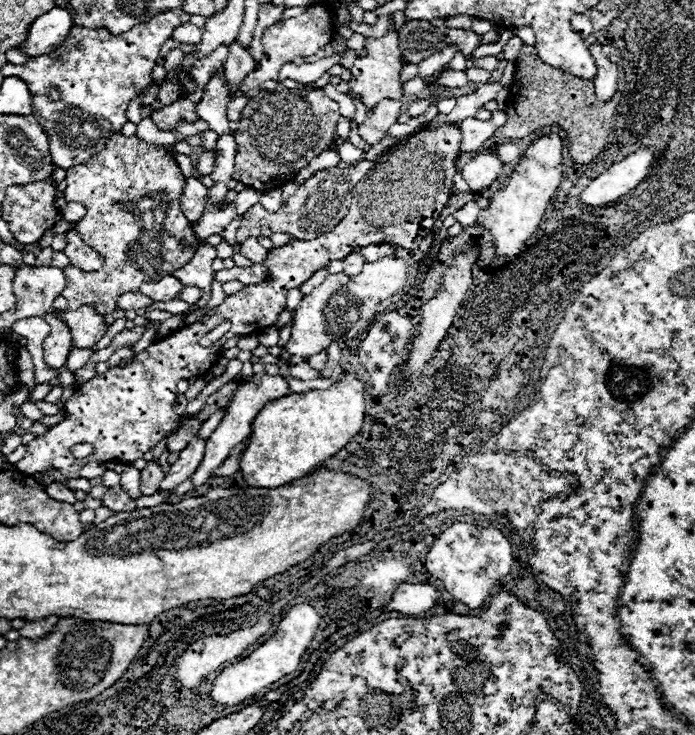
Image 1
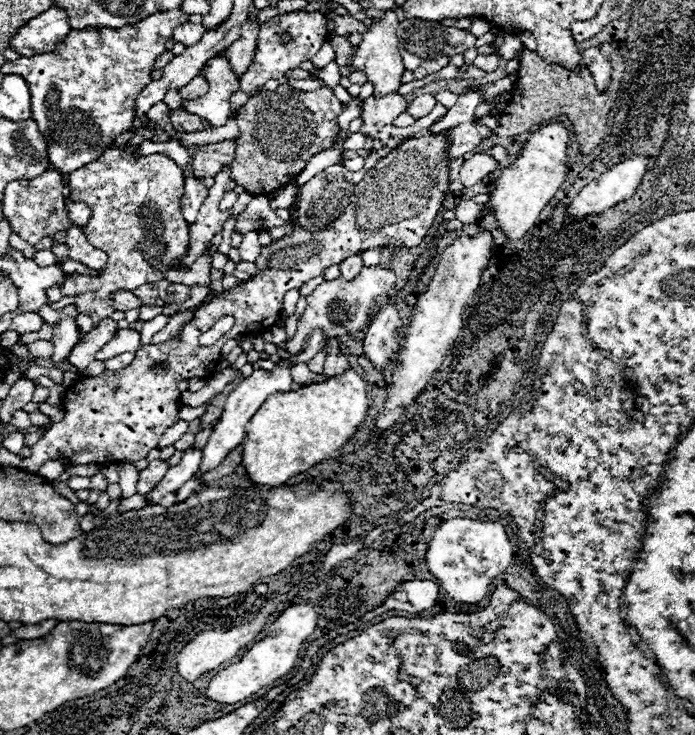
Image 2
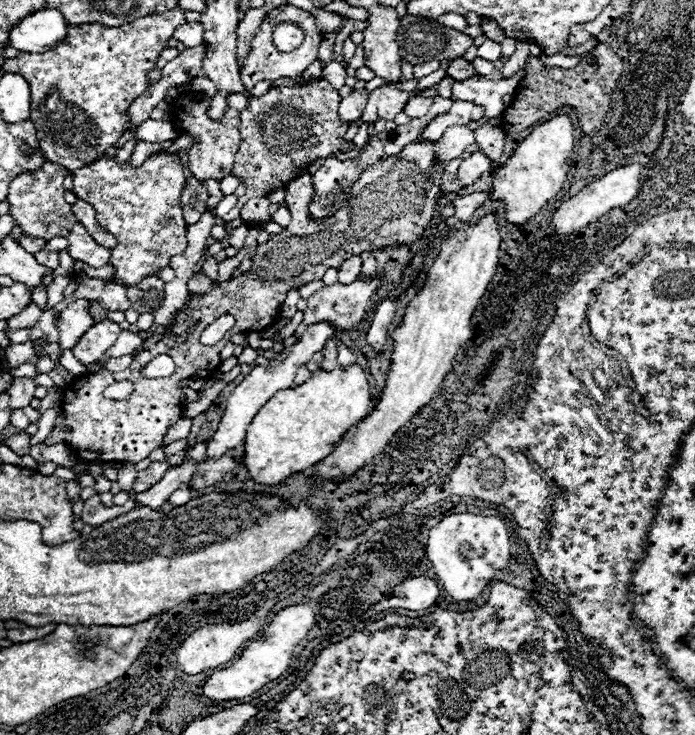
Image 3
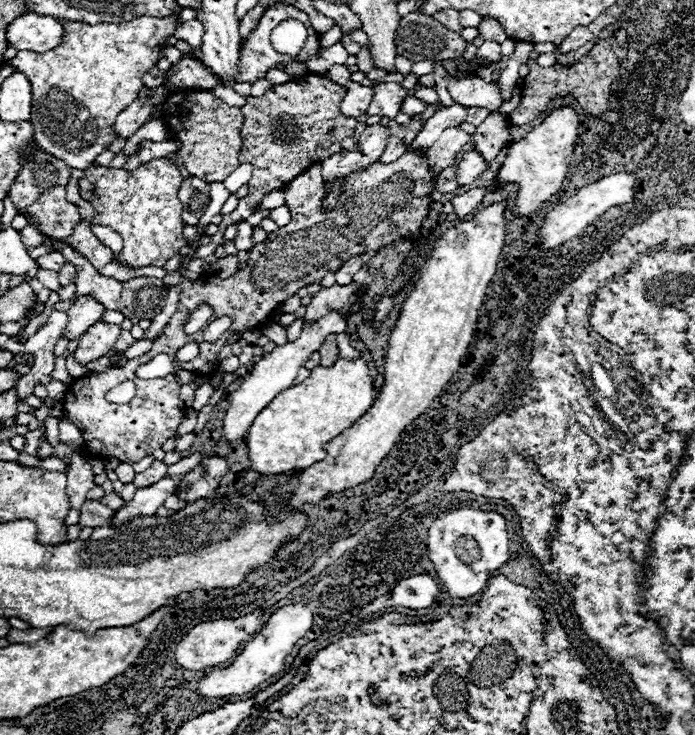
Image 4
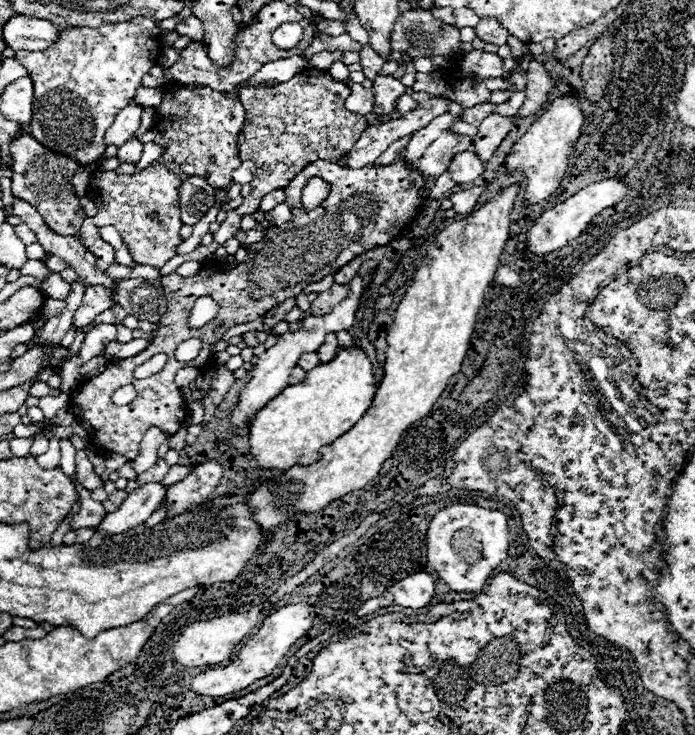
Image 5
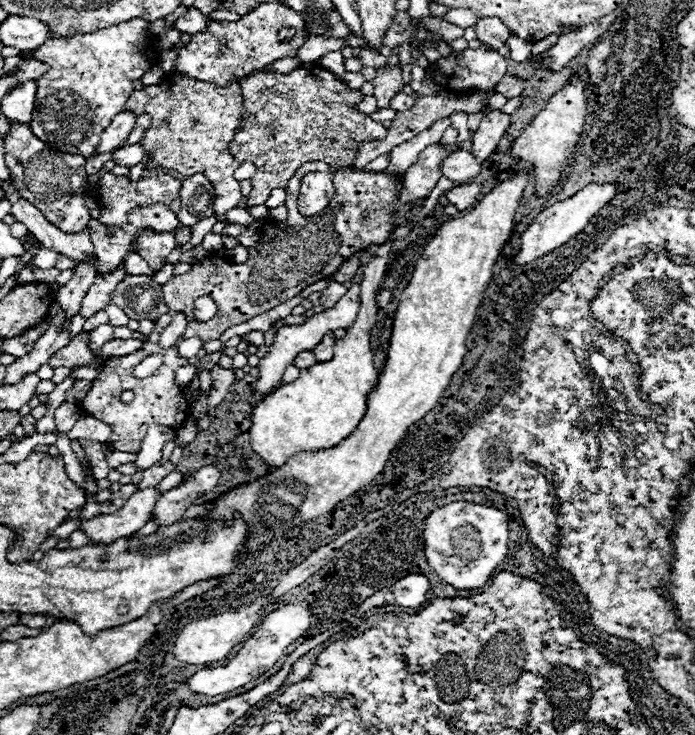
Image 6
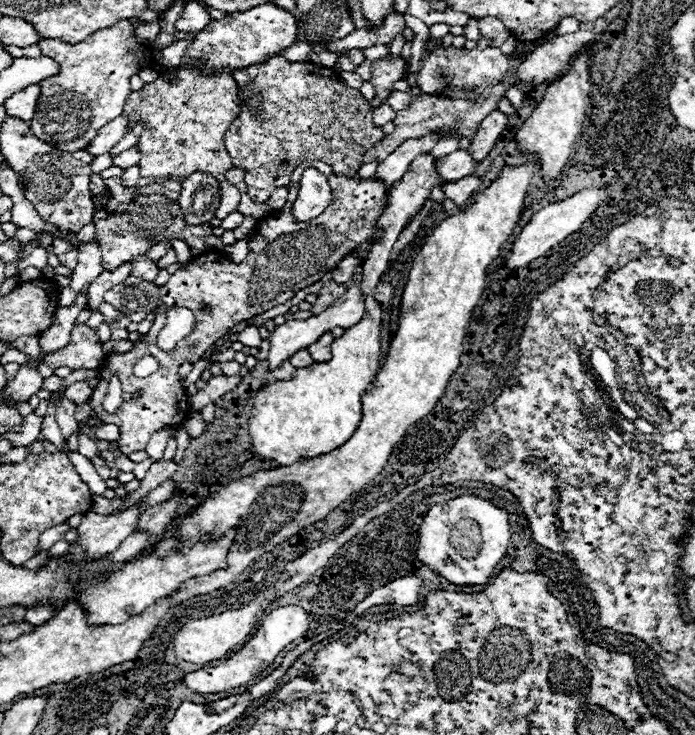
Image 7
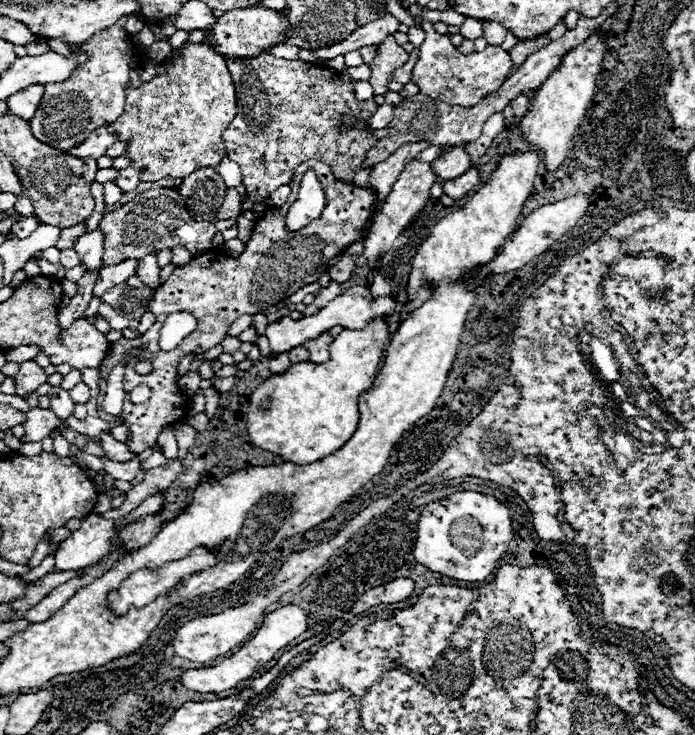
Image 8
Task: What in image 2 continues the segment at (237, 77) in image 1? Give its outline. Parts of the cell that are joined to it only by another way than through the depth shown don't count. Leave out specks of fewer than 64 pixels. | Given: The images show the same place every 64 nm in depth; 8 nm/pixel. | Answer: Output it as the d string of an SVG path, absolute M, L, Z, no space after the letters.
M248 18L242 24L240 38L228 48L230 50L228 52L230 54L230 66L238 74L238 78L246 72L248 64L252 62L252 56L254 56L254 50L256 50L256 40L258 40L258 30L260 30L260 24L252 22Z

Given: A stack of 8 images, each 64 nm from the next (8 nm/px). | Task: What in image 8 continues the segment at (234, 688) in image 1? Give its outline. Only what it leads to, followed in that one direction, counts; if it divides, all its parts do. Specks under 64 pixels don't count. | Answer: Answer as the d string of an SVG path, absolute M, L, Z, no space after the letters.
M288 604L288 606L282 606L270 614L264 616L262 620L262 626L258 628L256 636L246 642L236 654L232 654L230 658L224 658L218 666L208 666L208 668L200 668L200 670L184 670L182 676L180 676L180 684L188 690L194 690L194 692L222 692L222 690L230 690L234 686L238 686L242 680L250 678L254 672L258 672L266 662L270 662L274 658L274 654L288 646L294 638L298 638L302 632L306 630L306 614L302 608L294 606L294 604Z

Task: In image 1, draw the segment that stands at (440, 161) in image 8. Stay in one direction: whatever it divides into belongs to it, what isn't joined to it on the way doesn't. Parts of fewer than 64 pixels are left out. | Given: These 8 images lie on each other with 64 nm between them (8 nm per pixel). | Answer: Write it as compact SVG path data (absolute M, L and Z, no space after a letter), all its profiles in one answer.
M478 154L468 164L462 166L462 178L472 190L480 192L488 190L498 180L498 176L502 176L502 170L504 164L498 160L498 156Z

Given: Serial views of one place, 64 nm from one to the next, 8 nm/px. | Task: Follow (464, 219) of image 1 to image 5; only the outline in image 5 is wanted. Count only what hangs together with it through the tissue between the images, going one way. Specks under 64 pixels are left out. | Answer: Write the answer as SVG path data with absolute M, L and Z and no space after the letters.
M472 186L472 188L458 190L458 192L450 194L450 202L452 202L454 210L458 214L470 214L482 196L482 190L484 190L482 186Z

